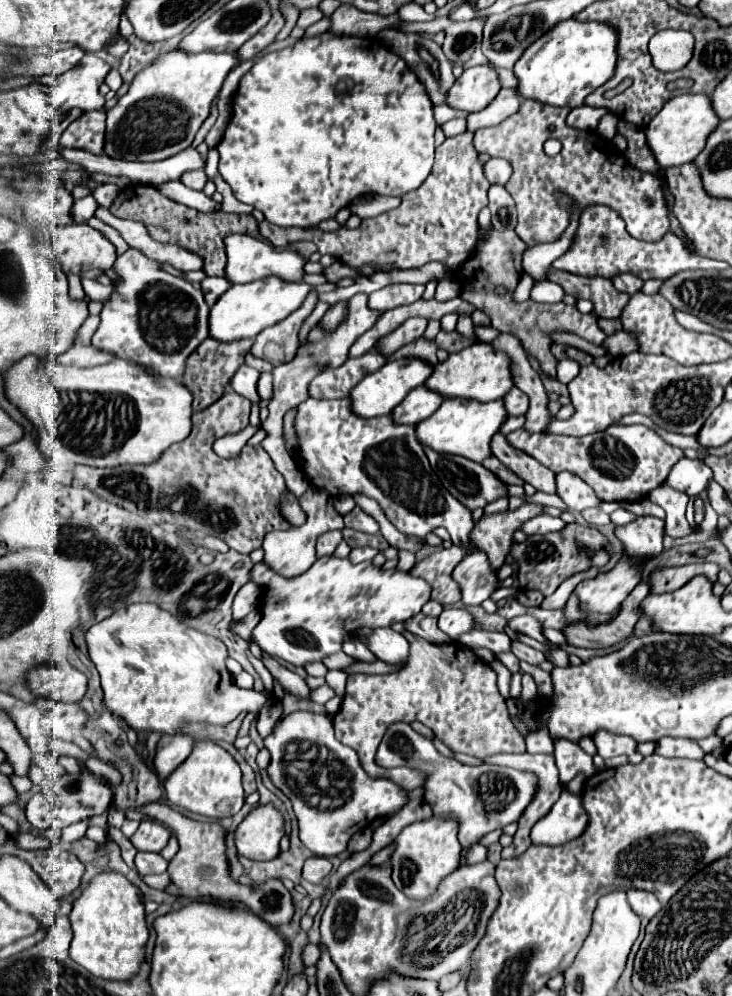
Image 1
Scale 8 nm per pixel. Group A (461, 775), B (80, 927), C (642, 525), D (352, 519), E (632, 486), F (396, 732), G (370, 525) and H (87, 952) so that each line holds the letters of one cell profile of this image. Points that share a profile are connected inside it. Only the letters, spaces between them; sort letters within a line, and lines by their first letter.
A F
B H
C
D G
E

